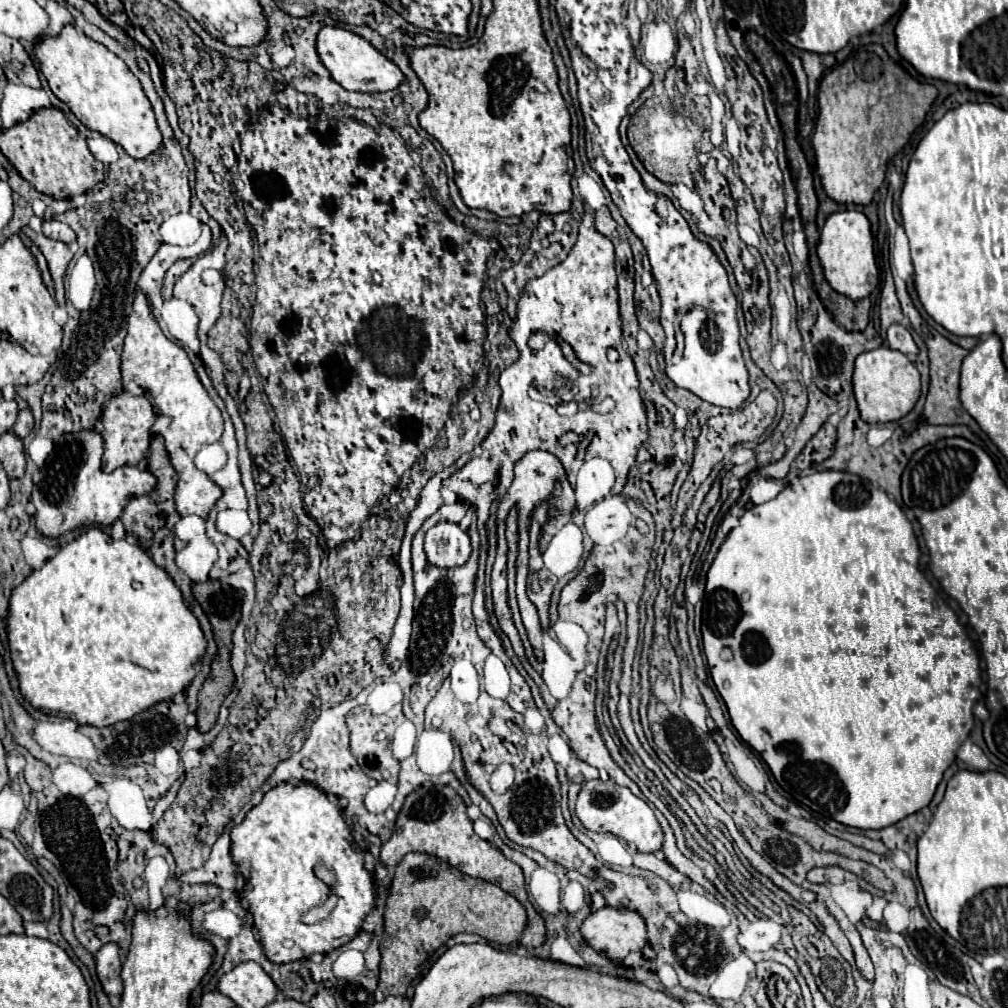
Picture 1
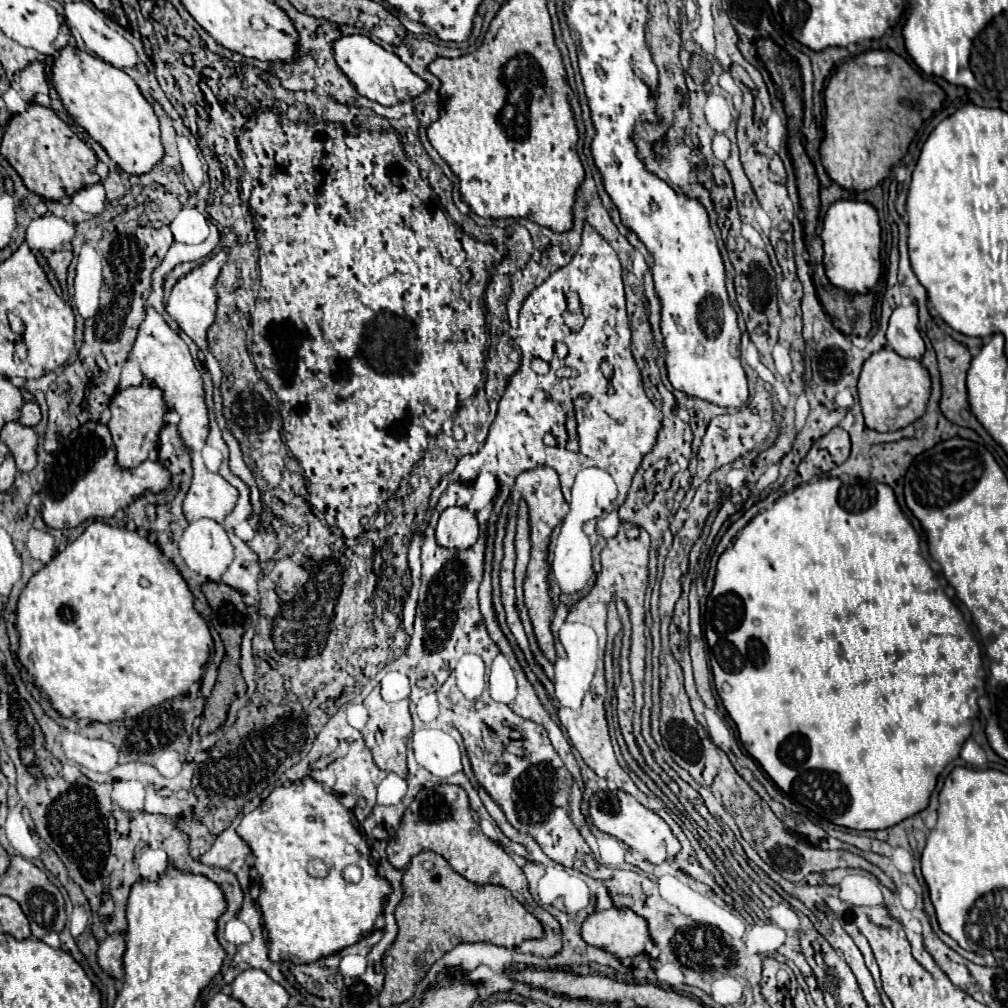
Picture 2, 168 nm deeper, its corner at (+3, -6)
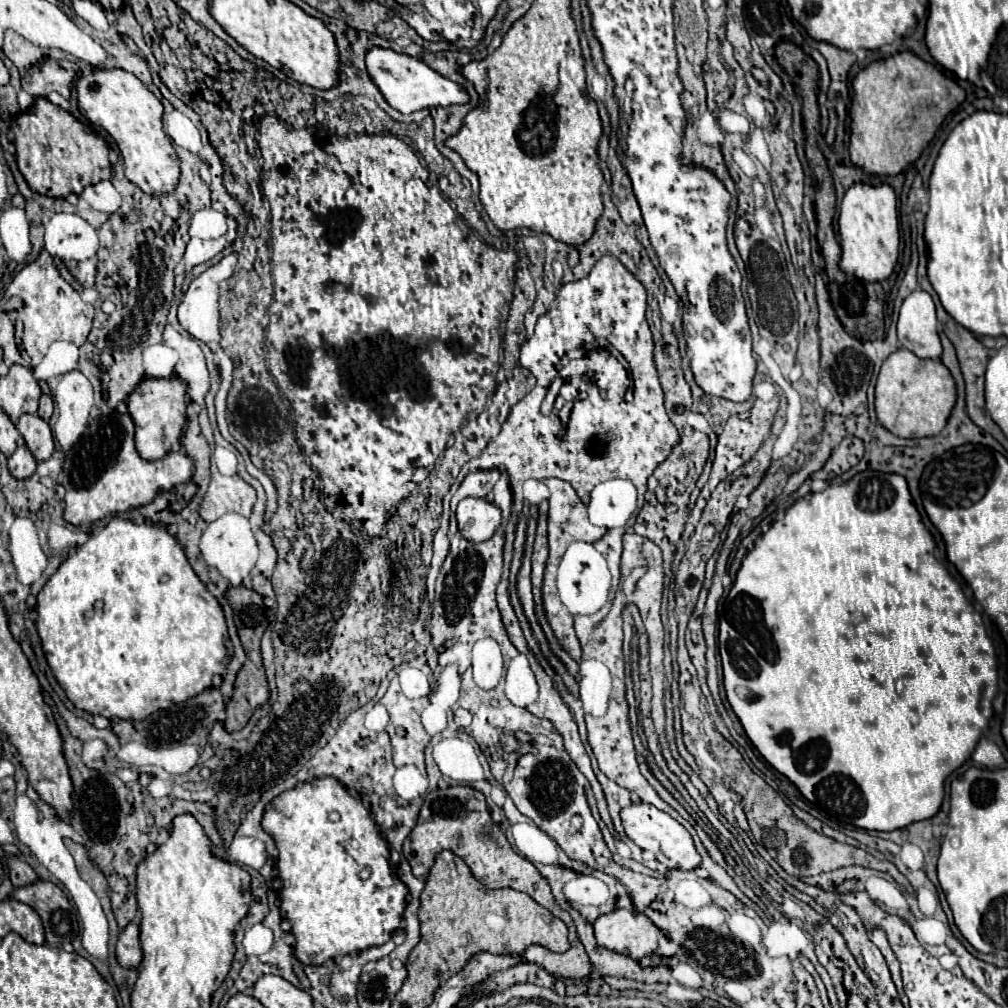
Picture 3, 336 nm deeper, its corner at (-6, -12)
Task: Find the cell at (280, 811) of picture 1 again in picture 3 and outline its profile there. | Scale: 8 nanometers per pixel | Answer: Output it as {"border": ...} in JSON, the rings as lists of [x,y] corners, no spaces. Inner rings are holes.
{"border":[[[321,777],[321,779],[307,781],[307,783],[299,783],[297,787],[283,791],[283,793],[281,793],[279,797],[275,797],[275,799],[269,803],[269,807],[265,809],[263,829],[265,829],[269,835],[273,835],[275,843],[277,843],[277,849],[279,849],[277,867],[279,867],[279,877],[281,877],[281,883],[283,883],[283,887],[281,887],[281,911],[283,911],[285,919],[289,919],[289,921],[293,923],[291,933],[295,935],[295,955],[297,955],[299,961],[303,961],[305,965],[323,965],[323,963],[325,963],[327,959],[331,959],[331,957],[349,955],[349,953],[355,953],[355,951],[363,951],[363,949],[367,949],[367,947],[383,945],[383,943],[387,943],[387,941],[391,939],[391,933],[393,933],[395,929],[399,929],[399,923],[401,923],[401,919],[403,919],[403,911],[405,911],[405,905],[407,905],[405,897],[407,897],[409,891],[407,891],[405,883],[403,883],[397,875],[393,875],[393,871],[391,871],[389,855],[387,855],[387,853],[389,853],[387,841],[385,841],[385,837],[381,835],[381,829],[377,827],[377,823],[373,821],[369,809],[365,809],[363,803],[361,803],[361,799],[355,797],[355,795],[351,795],[351,793],[347,791],[347,787],[341,785],[337,779],[333,779],[333,777]],[[331,811],[337,811],[337,813],[341,815],[341,819],[339,819],[337,823],[331,823],[331,821],[329,821],[329,813],[331,813]],[[363,867],[369,867],[369,869],[371,869],[371,877],[365,879],[365,881],[359,877],[359,871],[361,871]]]}

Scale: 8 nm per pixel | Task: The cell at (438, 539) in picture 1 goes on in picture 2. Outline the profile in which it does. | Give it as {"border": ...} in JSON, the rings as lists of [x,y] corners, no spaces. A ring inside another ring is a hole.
{"border":[[[448,507],[436,525],[436,543],[448,549],[470,549],[478,539],[474,513],[464,507]]]}

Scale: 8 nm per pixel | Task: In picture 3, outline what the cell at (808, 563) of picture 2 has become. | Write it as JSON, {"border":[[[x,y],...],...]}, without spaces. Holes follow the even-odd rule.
{"border":[[[861,471],[847,483],[829,485],[821,493],[797,499],[787,509],[785,517],[775,521],[761,541],[757,541],[755,549],[745,555],[737,579],[725,599],[723,615],[719,619],[719,653],[723,659],[725,693],[731,709],[759,753],[779,773],[791,779],[819,813],[829,815],[829,819],[841,827],[855,825],[867,831],[895,831],[933,817],[941,807],[946,779],[971,757],[973,747],[993,715],[991,701],[997,695],[995,647],[985,633],[981,613],[975,615],[961,587],[935,559],[933,551],[933,537],[921,521],[905,477],[897,473]]]}

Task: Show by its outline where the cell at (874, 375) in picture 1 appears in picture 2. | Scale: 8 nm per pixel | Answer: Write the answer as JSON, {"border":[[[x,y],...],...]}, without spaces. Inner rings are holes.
{"border":[[[890,347],[872,353],[858,377],[858,397],[866,427],[874,431],[896,431],[924,415],[930,397],[928,371],[916,359],[904,359]]]}

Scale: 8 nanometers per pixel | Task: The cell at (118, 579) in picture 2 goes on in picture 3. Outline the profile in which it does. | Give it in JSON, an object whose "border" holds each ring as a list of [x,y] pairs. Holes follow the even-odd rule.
{"border":[[[113,517],[107,527],[103,527],[97,535],[93,535],[85,545],[77,547],[57,569],[57,573],[45,583],[45,587],[37,595],[37,631],[43,643],[43,651],[47,657],[47,663],[57,677],[59,685],[67,691],[67,697],[73,701],[77,709],[83,709],[91,715],[103,715],[103,717],[121,717],[121,719],[145,719],[147,715],[167,709],[173,703],[181,703],[207,687],[211,687],[211,681],[215,675],[221,675],[227,669],[227,623],[225,613],[219,605],[219,601],[207,591],[207,587],[201,583],[193,567],[189,565],[185,557],[185,549],[177,539],[167,531],[163,525],[153,523],[133,523],[127,519]],[[103,599],[103,609],[95,609],[95,601]]]}

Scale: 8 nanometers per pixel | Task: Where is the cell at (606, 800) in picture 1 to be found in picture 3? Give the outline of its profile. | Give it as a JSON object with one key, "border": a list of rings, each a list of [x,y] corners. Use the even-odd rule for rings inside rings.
{"border":[[[633,803],[633,805],[629,805],[621,811],[621,819],[623,819],[625,833],[641,849],[655,853],[657,861],[661,861],[669,869],[687,869],[687,871],[691,871],[691,869],[697,869],[701,865],[701,855],[697,853],[689,831],[681,823],[677,823],[671,815],[667,815],[665,811],[659,811],[657,807],[653,807],[649,803]]]}

